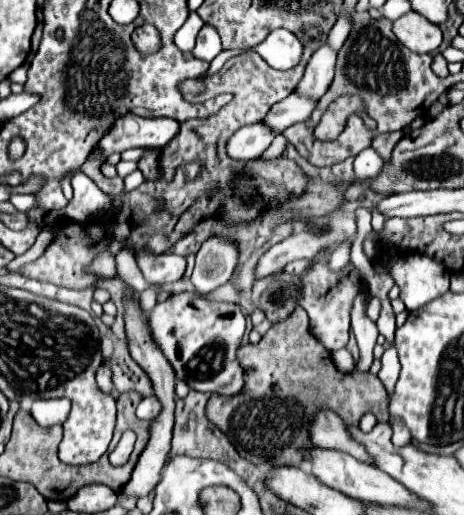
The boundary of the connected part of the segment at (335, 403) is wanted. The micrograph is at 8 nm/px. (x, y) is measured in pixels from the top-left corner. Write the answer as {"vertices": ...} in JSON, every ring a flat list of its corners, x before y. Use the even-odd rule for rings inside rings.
{"vertices":[[298,307,288,321,272,325,258,345,242,345,238,349,238,361,246,373,244,389,232,397,212,395,208,401,208,419,216,423,228,435,238,453,254,465,264,461,278,467,300,465,306,451,314,447,310,441,310,427,316,411,322,407,338,413,348,425,358,425,364,413,374,413,378,423,388,421,388,393,382,381,372,373,340,373,332,363,328,349,324,349,324,345,310,333,308,313,302,307]]}

